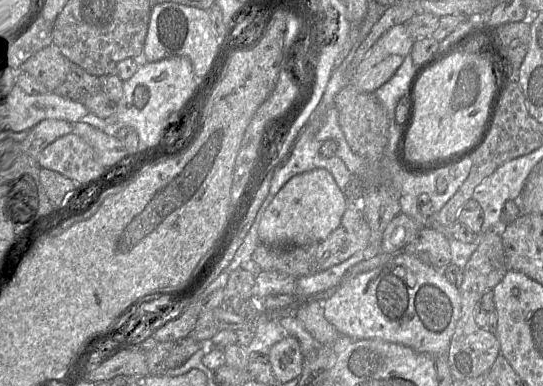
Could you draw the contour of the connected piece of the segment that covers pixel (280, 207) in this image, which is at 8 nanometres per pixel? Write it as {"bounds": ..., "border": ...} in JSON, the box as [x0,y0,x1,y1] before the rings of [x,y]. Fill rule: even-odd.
{"bounds":[259,169,348,247],"border":[[[314,169],[292,177],[266,208],[259,224],[261,244],[270,247],[304,246],[326,239],[335,231],[348,207],[332,174]]]}

